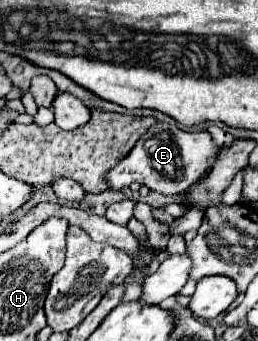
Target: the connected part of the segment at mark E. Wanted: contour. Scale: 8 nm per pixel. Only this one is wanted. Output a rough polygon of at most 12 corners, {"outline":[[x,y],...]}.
{"outline":[[155,123],[111,171],[139,183],[187,191],[217,155],[207,131]]}

